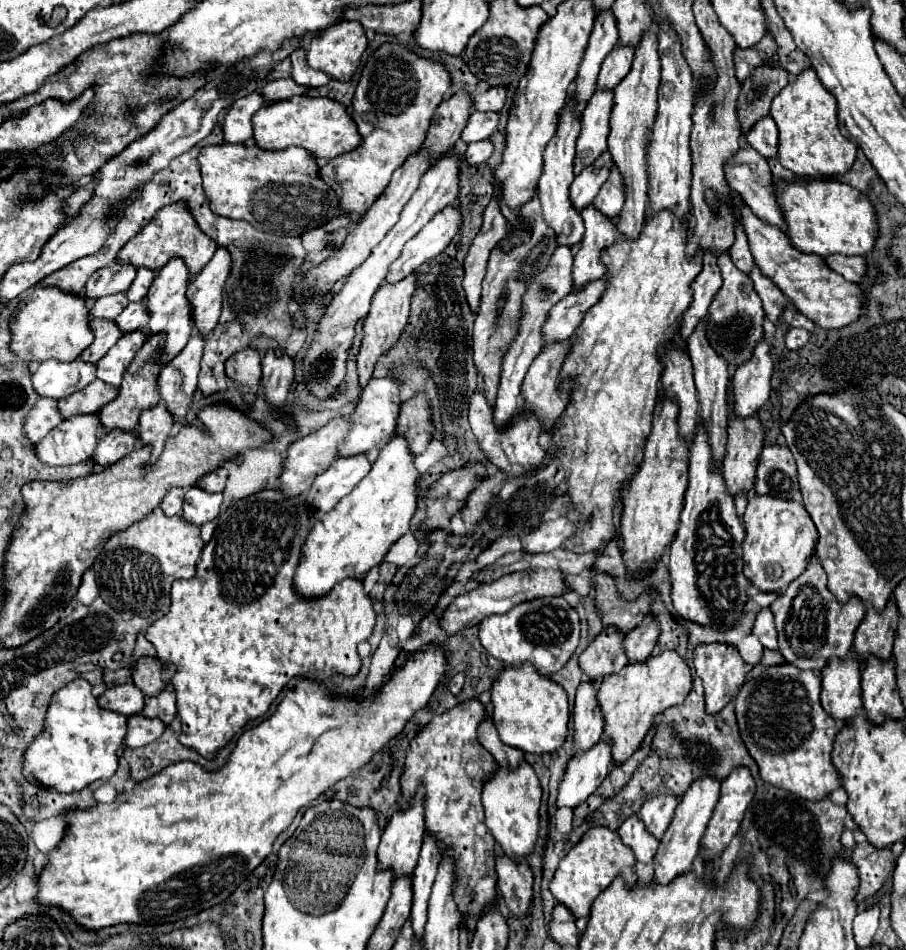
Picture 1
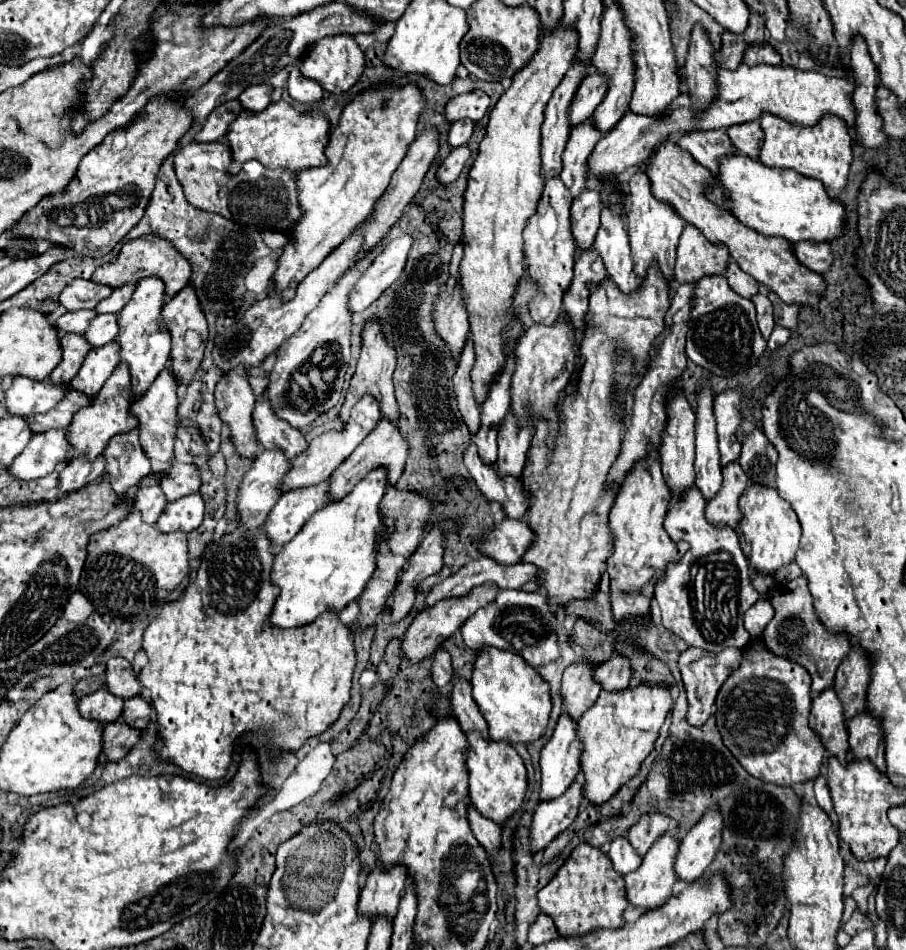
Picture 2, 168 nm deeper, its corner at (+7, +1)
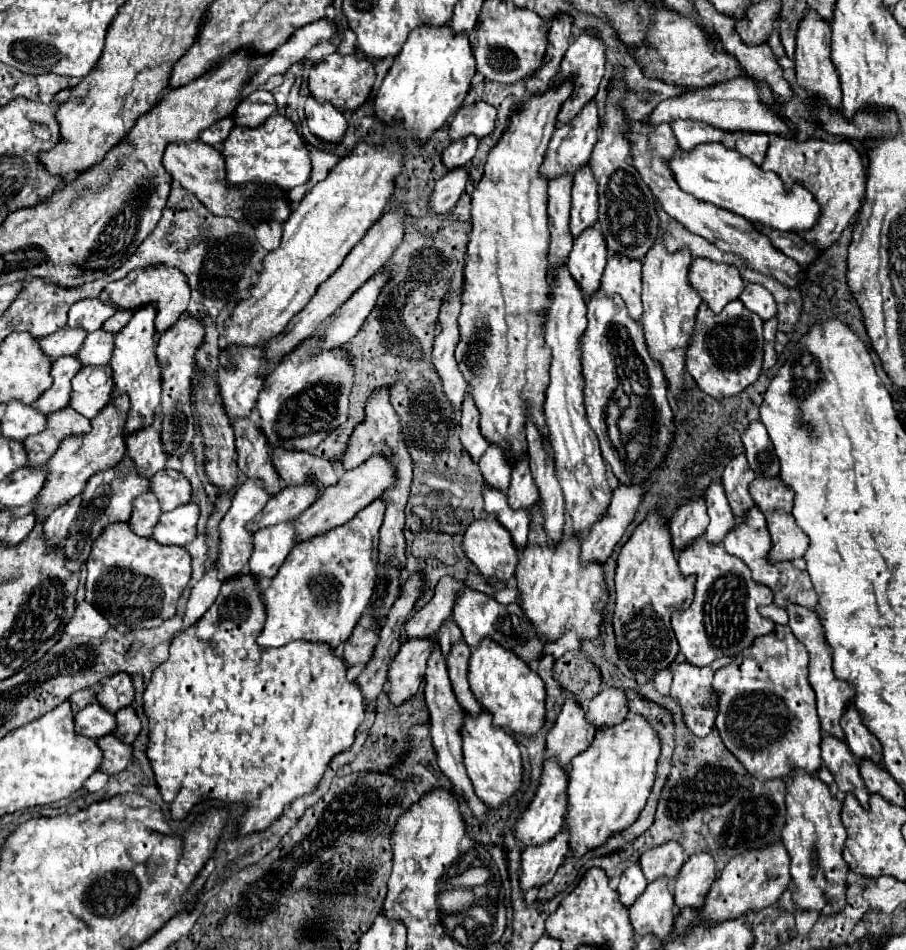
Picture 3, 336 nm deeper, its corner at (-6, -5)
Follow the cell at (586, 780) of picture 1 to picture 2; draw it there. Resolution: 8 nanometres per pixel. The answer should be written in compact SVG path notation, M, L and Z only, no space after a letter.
M575 780L557 800L543 800L533 816L531 824L531 850L539 852L563 832L577 816L583 802L583 782Z

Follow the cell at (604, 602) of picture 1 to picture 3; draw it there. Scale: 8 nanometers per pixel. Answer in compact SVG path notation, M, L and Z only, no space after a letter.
M568 652L560 658L556 658L554 678L560 682L564 692L574 696L574 700L580 706L590 702L602 690L598 670L586 660L586 656L582 652L578 652L574 656Z

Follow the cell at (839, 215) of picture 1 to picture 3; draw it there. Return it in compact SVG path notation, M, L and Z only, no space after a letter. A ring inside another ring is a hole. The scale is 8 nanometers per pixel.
M718 142L696 146L692 152L684 152L682 148L676 148L674 156L668 160L668 168L684 192L692 194L702 202L710 202L718 208L724 208L732 214L756 222L754 228L760 234L766 234L776 250L782 250L782 254L794 258L800 266L810 266L818 258L818 250L808 242L804 242L798 234L778 234L778 230L782 232L810 230L820 216L818 202L802 184L794 184L794 188L786 192L778 174L764 172L750 158ZM758 222L774 230L766 230L766 226L758 226Z

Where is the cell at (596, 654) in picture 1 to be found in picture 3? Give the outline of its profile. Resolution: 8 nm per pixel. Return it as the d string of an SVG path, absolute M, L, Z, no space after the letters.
M572 696L566 698L556 724L546 734L544 760L554 758L558 766L568 768L576 754L582 754L594 740L594 728L586 722L584 710L574 702Z

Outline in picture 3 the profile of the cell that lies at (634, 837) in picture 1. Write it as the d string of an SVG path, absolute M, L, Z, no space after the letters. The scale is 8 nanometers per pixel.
M638 864L630 866L630 868L622 874L620 884L618 884L618 894L620 894L622 906L630 908L630 906L636 902L636 898L646 890L646 884L648 884L648 882L646 882L640 866L638 866Z

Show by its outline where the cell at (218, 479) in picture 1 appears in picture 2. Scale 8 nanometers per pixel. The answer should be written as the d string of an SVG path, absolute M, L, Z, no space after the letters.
M173 462L171 468L167 468L167 474L161 478L159 484L161 484L161 488L163 488L169 502L179 500L187 494L199 492L199 488L201 488L199 468L195 464Z

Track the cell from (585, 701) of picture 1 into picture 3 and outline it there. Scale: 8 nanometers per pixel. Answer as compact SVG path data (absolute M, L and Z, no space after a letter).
M554 760L544 762L544 770L540 776L536 794L534 794L530 806L522 812L522 816L516 818L516 822L512 826L512 834L522 842L522 846L540 846L562 830L564 814L566 814L566 786L568 786L566 770L560 768Z

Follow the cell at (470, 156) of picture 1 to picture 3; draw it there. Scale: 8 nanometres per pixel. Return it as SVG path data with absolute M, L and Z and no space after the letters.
M464 168L450 170L444 178L440 178L428 196L430 212L438 216L448 214L456 206L460 194L464 192L466 180L468 180L468 172Z

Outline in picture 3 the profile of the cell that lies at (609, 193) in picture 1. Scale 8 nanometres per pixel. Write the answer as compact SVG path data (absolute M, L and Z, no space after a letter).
M598 228L584 230L570 252L568 270L578 282L586 300L600 290L600 276L606 266L606 242Z

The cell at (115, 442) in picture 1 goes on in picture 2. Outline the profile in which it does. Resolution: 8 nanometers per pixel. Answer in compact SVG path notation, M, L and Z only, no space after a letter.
M77 456L73 458L61 472L59 472L59 484L61 484L61 494L79 490L97 478L101 478L101 472L105 472L105 460L97 456L95 460L89 460L87 456Z

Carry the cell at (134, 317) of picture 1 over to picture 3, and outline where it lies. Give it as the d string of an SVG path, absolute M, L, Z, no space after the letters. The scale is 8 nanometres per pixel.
M96 330L84 338L84 344L76 352L76 358L80 360L82 366L102 366L110 362L112 348L114 348L114 334Z

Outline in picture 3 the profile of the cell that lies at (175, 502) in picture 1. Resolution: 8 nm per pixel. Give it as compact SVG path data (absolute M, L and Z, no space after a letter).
M152 492L140 494L138 498L134 498L134 510L132 510L132 516L128 522L130 530L138 536L150 536L160 514L162 514L162 510L158 506L156 496Z

